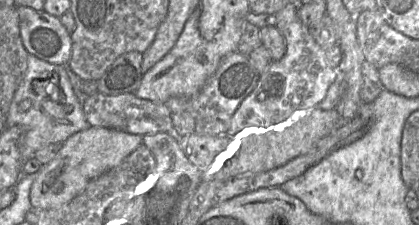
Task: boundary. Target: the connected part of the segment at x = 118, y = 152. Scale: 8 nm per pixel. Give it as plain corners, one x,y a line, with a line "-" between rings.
90,127
73,134
62,144
60,156
36,174
30,193
33,208
60,209
81,195
91,182
120,166
141,145
143,136
113,129

